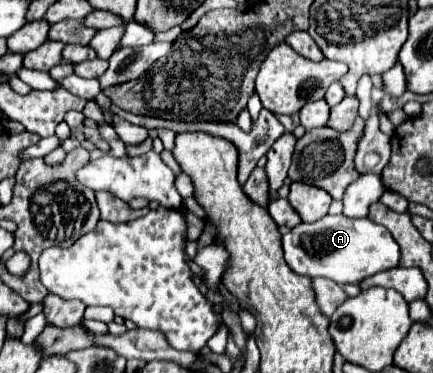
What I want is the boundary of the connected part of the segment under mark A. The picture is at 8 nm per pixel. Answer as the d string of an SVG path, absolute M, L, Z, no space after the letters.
M344 214L330 216L308 224L302 222L284 234L284 260L288 266L304 276L316 278L324 276L336 284L360 284L362 280L392 270L400 264L400 246L384 230L384 226L372 222L370 218L346 218Z

